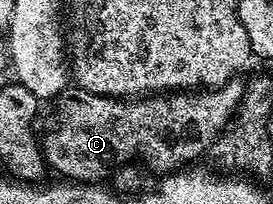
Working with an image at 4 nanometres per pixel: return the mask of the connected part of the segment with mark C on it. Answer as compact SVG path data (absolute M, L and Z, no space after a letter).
M239 78L211 89L178 91L169 95L149 93L143 97L95 95L78 86L69 85L65 91L58 92L45 107L43 104L39 108L34 120L36 139L40 143L40 152L44 154L45 164L60 174L57 176L68 181L96 185L107 180L121 165L136 160L148 171L171 173L195 164L199 160L196 158L211 148L217 135L233 122L243 95L244 83Z

